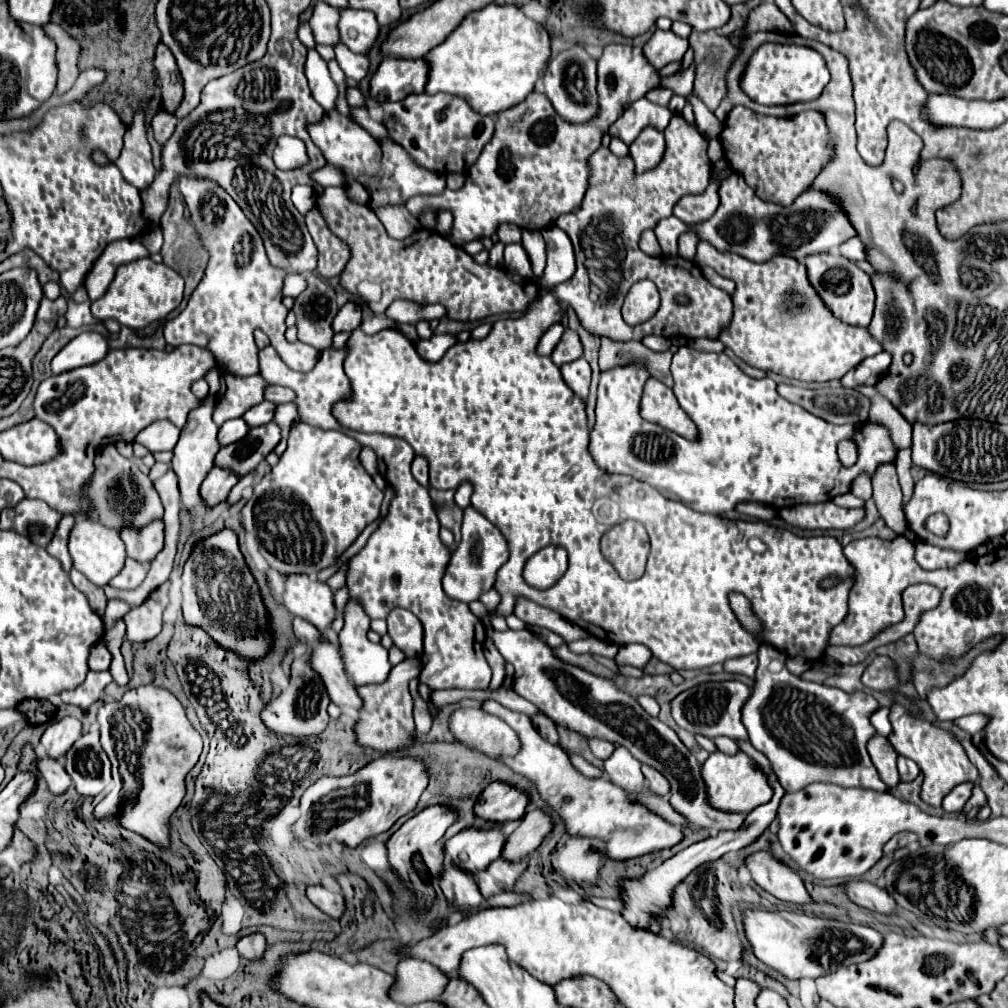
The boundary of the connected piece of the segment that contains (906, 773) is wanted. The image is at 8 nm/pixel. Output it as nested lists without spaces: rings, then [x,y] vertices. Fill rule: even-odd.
[[[899,756],[899,760],[897,760],[897,770],[899,770],[899,776],[901,776],[903,782],[911,782],[911,780],[915,780],[917,774],[919,774],[917,764],[915,764],[913,760],[905,758],[905,756]]]

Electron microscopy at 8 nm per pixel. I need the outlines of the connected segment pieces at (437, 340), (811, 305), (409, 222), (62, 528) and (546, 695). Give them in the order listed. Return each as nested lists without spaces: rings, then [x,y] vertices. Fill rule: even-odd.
[[[433,334],[431,338],[417,342],[417,352],[421,358],[437,362],[455,342],[457,342],[455,334]]]
[[[699,242],[695,264],[711,266],[735,282],[735,292],[731,294],[733,318],[717,340],[755,368],[805,382],[827,382],[841,380],[865,358],[883,350],[869,328],[851,326],[833,316],[811,286],[805,264],[791,256],[779,254],[757,264],[733,252],[719,252],[709,242]]]
[[[405,205],[379,207],[375,214],[393,239],[403,240],[420,228],[419,221]]]
[[[65,514],[65,516],[61,518],[59,528],[57,528],[57,536],[53,536],[53,540],[51,540],[49,546],[47,546],[47,552],[49,552],[51,556],[55,556],[55,558],[61,562],[61,566],[63,566],[65,572],[69,572],[69,570],[73,568],[71,556],[69,556],[69,550],[67,550],[69,532],[71,532],[73,524],[75,524],[75,518],[73,518],[71,514]]]
[[[489,628],[489,638],[493,640],[505,662],[513,664],[513,690],[519,696],[533,702],[543,714],[555,720],[557,726],[573,730],[585,738],[601,738],[613,742],[615,746],[625,746],[639,762],[659,770],[671,784],[671,806],[691,824],[715,832],[733,830],[741,824],[741,820],[745,820],[745,814],[727,814],[715,810],[709,804],[705,782],[701,776],[701,764],[685,748],[675,730],[671,730],[659,718],[649,716],[639,706],[639,702],[631,694],[619,690],[613,680],[595,676],[579,666],[563,662],[555,656],[553,648],[549,648],[543,640],[537,638],[535,632],[527,628],[505,632]]]

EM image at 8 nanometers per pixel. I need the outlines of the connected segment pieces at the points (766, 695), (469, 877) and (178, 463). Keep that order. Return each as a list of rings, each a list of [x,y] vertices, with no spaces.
[[[769,644],[759,648],[755,686],[743,708],[749,742],[769,758],[785,792],[797,792],[813,782],[889,792],[889,786],[879,778],[865,748],[867,738],[875,734],[869,718],[879,708],[877,700],[865,692],[849,694],[793,676],[787,672],[785,660],[787,654]]]
[[[447,862],[445,870],[443,870],[443,874],[439,878],[439,886],[441,886],[445,898],[449,902],[453,902],[459,910],[475,908],[485,902],[485,898],[479,892],[475,874],[469,874],[451,862]]]
[[[207,396],[205,400],[201,400],[201,404],[197,408],[193,408],[189,412],[187,424],[181,430],[181,438],[173,450],[173,470],[179,478],[179,490],[181,490],[181,502],[187,508],[187,512],[193,512],[193,508],[197,506],[205,506],[201,494],[199,494],[199,486],[205,480],[207,472],[213,468],[213,460],[215,454],[221,450],[221,444],[217,442],[217,426],[213,424],[211,416],[213,416],[213,408],[215,408],[215,398]]]

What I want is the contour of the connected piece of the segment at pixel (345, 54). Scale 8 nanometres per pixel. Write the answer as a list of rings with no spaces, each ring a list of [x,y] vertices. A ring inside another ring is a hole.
[[[345,44],[334,46],[335,59],[341,70],[347,74],[347,78],[363,80],[369,72],[369,58],[361,54],[353,54]]]

